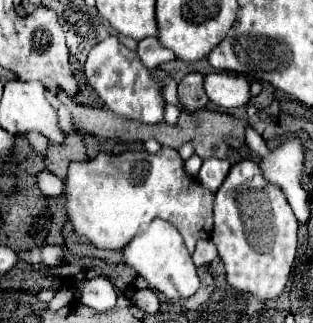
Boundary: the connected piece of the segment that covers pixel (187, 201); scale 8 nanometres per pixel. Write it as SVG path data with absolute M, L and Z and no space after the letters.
M162 148L158 154L146 150L124 154L98 152L96 158L70 162L62 198L66 200L66 214L74 232L88 238L96 248L120 250L130 242L140 224L154 218L170 220L180 230L190 252L200 236L210 236L212 232L214 194L186 174L178 150L170 148Z

